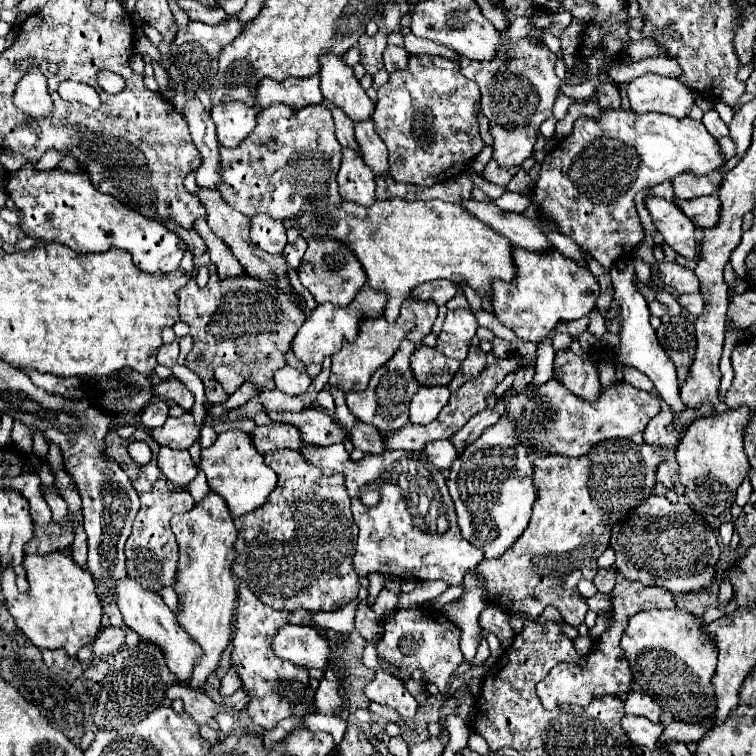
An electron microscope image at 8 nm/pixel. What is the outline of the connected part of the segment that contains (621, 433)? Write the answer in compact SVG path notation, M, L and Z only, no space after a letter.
M549 380L547 384L539 386L537 392L507 392L503 402L507 404L505 416L517 420L517 434L523 446L537 454L563 454L569 458L583 456L597 442L609 438L631 438L633 434L643 432L649 420L661 412L661 398L655 392L643 392L625 382L603 388L595 404L577 398L557 380Z

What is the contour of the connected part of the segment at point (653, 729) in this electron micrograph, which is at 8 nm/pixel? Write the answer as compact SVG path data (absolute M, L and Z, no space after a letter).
M623 716L621 728L635 744L647 748L657 748L657 740L663 732L663 724L653 724L643 716Z

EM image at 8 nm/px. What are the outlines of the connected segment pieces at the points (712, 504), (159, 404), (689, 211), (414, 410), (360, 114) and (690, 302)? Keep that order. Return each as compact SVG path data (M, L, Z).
M749 408L727 410L725 414L713 414L707 418L695 420L677 446L679 476L685 484L685 496L697 512L711 512L721 516L735 504L737 488L743 478L749 474L749 460L743 448L745 426L751 420Z
M153 400L151 404L147 404L143 408L143 414L141 414L141 424L147 428L147 430L155 430L159 428L161 424L165 424L165 418L167 418L167 402L163 400Z
M717 194L701 196L697 200L675 200L675 202L683 210L683 214L689 216L691 222L699 228L713 228L713 224L717 224L719 220L721 202Z
M433 386L433 388L419 388L419 392L413 396L409 404L411 412L411 422L413 424L429 424L433 422L439 412L445 408L449 400L449 390L447 386Z
M325 52L321 56L319 78L323 98L341 108L353 122L361 122L373 116L373 100L365 94L359 80L353 76L353 70L343 64L341 56Z
M697 292L697 294L683 294L683 296L677 298L677 302L679 302L685 310L689 310L693 316L699 316L699 314L703 312L703 298L701 298L699 292Z

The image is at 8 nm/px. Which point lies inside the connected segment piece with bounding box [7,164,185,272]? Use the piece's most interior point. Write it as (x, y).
(57, 206)

